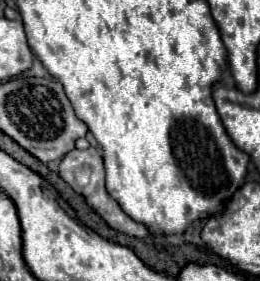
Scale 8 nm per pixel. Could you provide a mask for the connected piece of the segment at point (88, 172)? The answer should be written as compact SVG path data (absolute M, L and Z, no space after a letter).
M91 146L91 148L87 148L87 150L73 150L73 152L69 152L69 154L61 160L61 164L59 164L59 176L61 176L75 192L83 194L85 200L87 200L87 204L89 204L91 208L95 208L95 212L97 212L111 228L115 228L115 230L119 230L119 232L123 232L123 234L135 236L135 238L145 238L145 236L149 236L149 230L147 230L143 224L135 222L131 216L127 216L127 214L121 210L119 202L109 196L109 192L107 192L107 188L105 188L105 168L103 168L103 156L101 156L101 150L99 150L99 148L93 148L93 146Z

